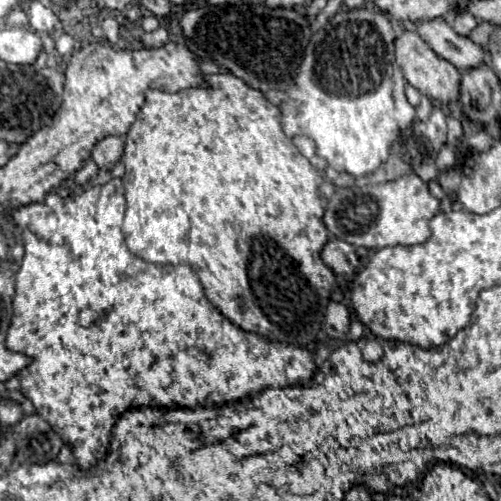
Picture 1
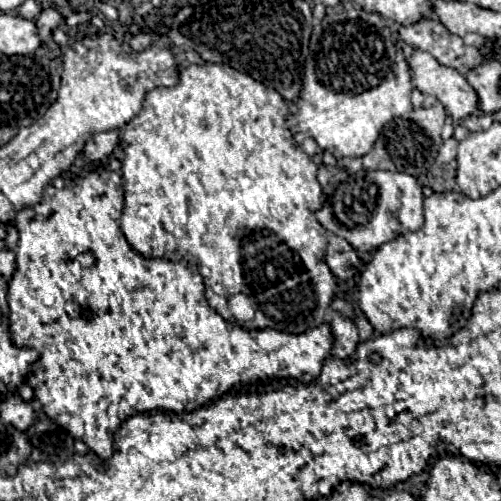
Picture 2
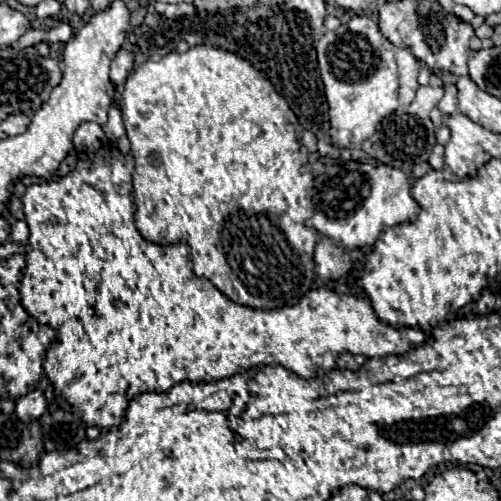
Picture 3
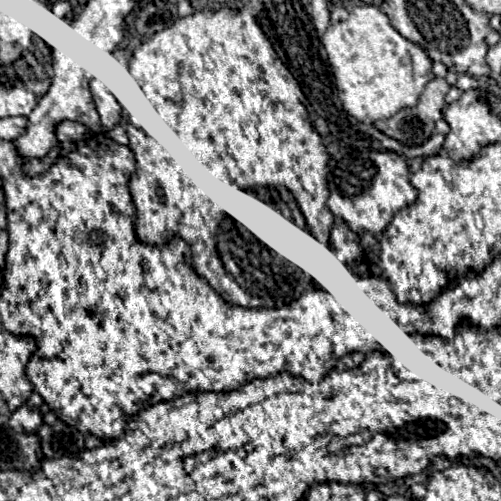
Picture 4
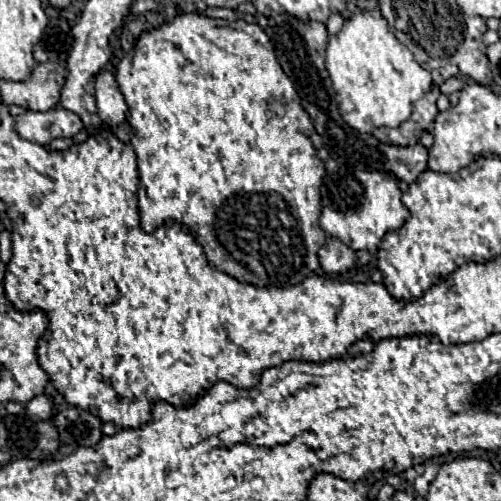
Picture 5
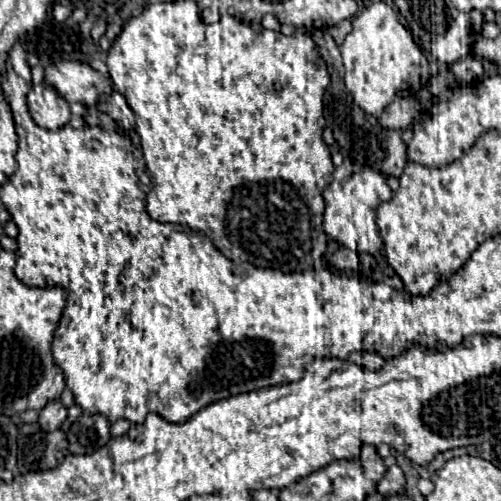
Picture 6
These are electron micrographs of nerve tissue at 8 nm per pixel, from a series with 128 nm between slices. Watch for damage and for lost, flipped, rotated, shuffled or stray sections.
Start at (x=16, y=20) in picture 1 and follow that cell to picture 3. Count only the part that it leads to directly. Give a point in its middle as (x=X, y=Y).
(x=50, y=8)

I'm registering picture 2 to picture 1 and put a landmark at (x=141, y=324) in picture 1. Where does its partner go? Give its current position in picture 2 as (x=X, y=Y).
(x=143, y=326)

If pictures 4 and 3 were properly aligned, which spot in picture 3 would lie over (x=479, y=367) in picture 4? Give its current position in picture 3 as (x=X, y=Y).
(x=473, y=379)

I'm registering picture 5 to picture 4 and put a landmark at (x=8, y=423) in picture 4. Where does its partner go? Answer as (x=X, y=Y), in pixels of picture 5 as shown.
(x=17, y=411)

